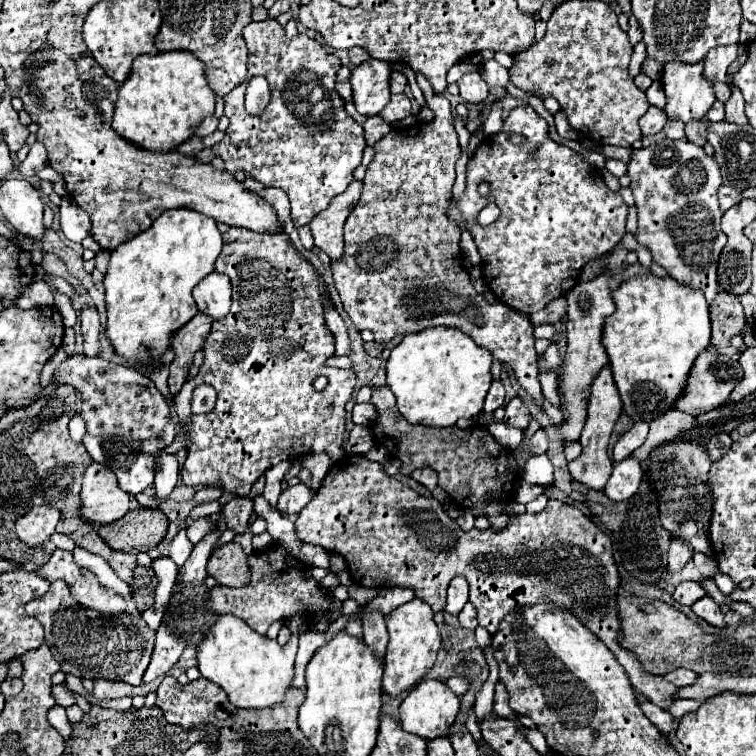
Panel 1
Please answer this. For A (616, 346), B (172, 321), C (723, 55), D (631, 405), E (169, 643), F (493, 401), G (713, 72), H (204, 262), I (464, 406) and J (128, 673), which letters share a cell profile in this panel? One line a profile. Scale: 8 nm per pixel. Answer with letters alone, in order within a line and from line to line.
A D
B H
C G
E
F
I
J

